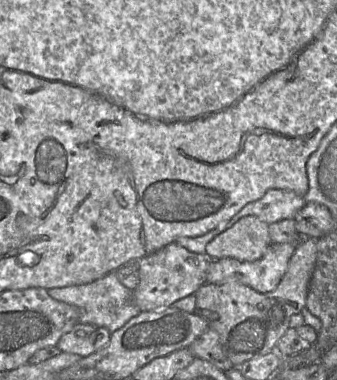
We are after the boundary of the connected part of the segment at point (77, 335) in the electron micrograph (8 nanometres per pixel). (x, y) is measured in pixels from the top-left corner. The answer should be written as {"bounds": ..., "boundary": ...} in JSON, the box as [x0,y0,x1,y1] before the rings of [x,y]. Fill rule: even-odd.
{"bounds":[56,323,111,357],"boundary":[[[78,323],[68,333],[62,335],[56,347],[61,352],[86,357],[107,346],[110,336],[111,333],[105,327]]]}

